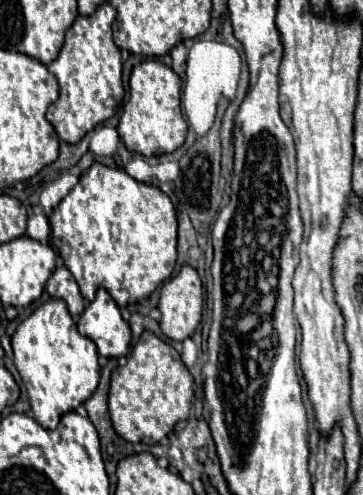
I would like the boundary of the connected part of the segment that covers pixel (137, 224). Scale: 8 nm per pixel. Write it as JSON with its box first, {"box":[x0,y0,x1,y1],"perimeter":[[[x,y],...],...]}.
{"box":[50,162,178,308],"perimeter":[[[94,162],[88,172],[80,176],[80,182],[70,190],[70,194],[54,208],[50,214],[50,226],[52,244],[58,248],[66,268],[76,278],[82,296],[90,302],[94,300],[98,288],[106,288],[114,302],[124,308],[148,298],[174,272],[178,258],[176,210],[162,190],[134,180],[124,170]]]}

